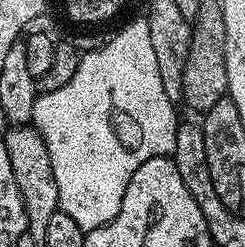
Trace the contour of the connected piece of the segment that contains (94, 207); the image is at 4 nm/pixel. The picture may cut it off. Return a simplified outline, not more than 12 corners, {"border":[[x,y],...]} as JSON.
{"border":[[145,18],[41,93],[61,212],[112,222],[180,123]]}

